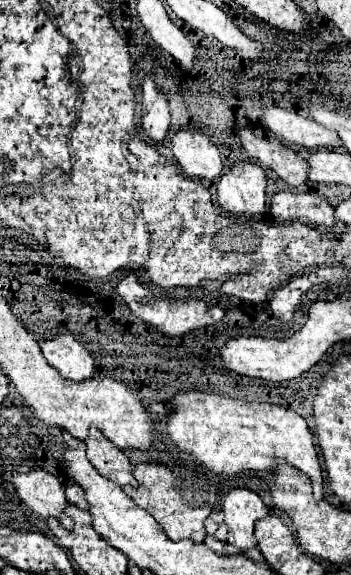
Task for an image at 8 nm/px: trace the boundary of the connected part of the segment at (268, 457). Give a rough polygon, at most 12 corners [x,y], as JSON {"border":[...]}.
{"border":[[179,392],[173,444],[215,474],[323,474],[313,434],[289,408]]}

